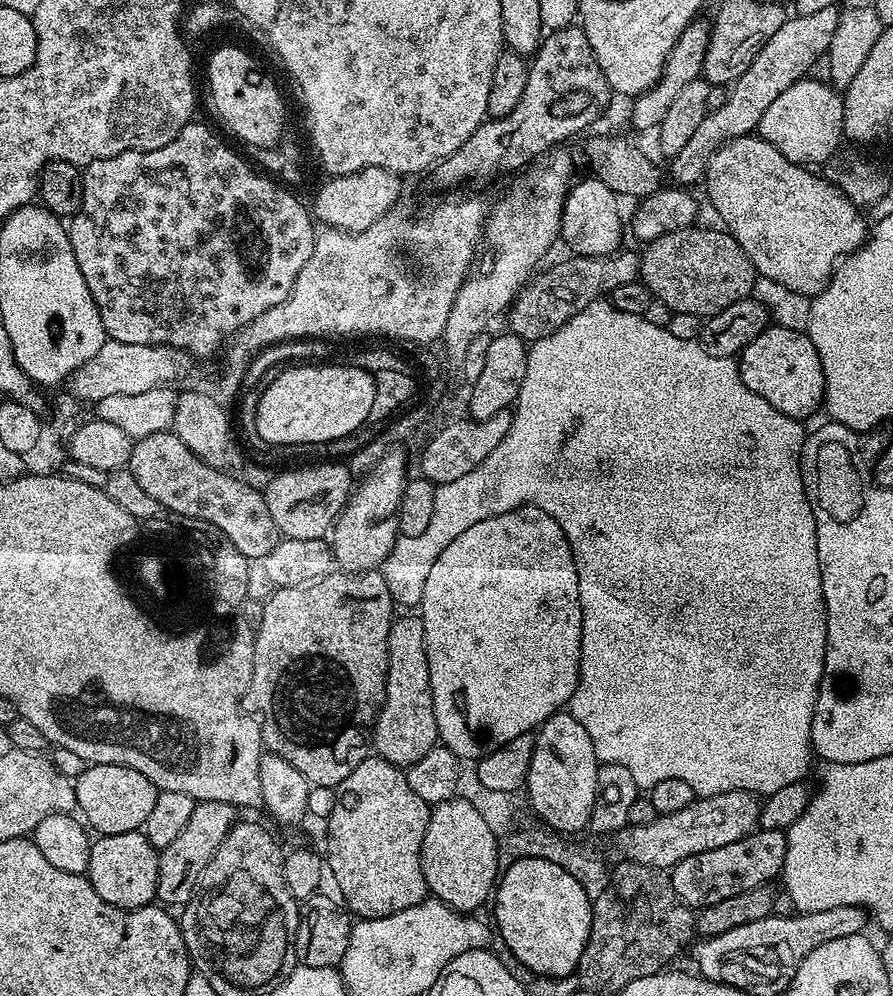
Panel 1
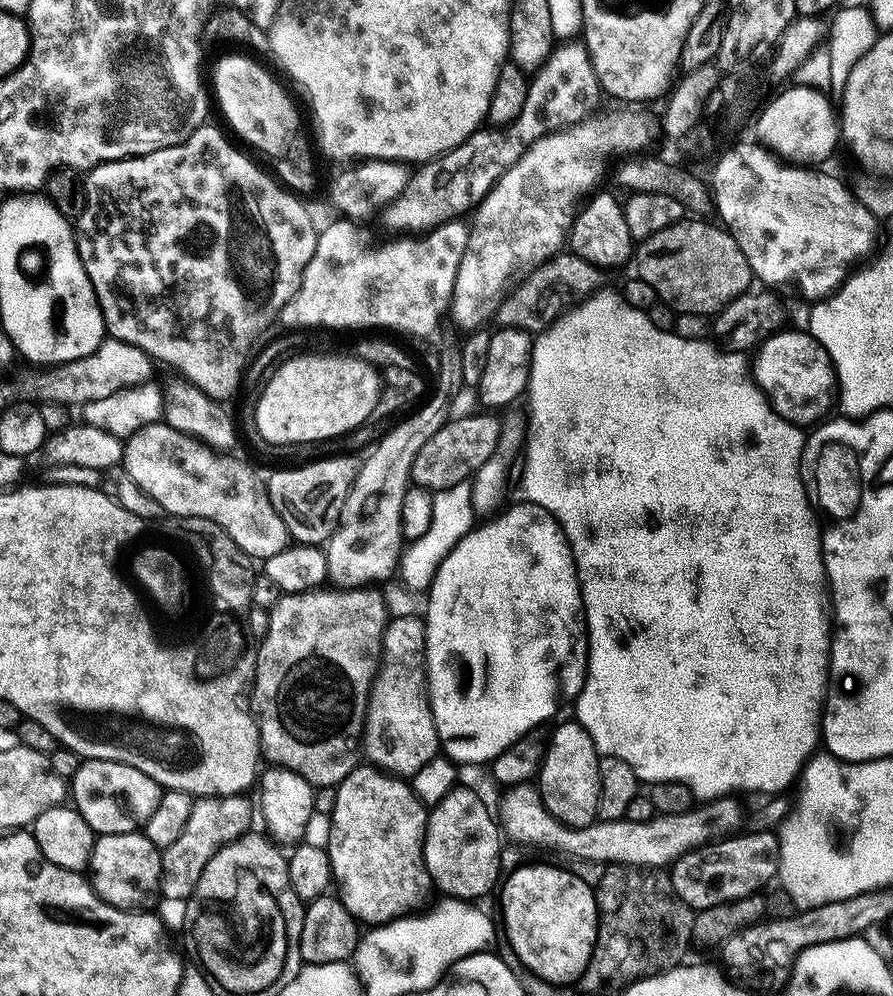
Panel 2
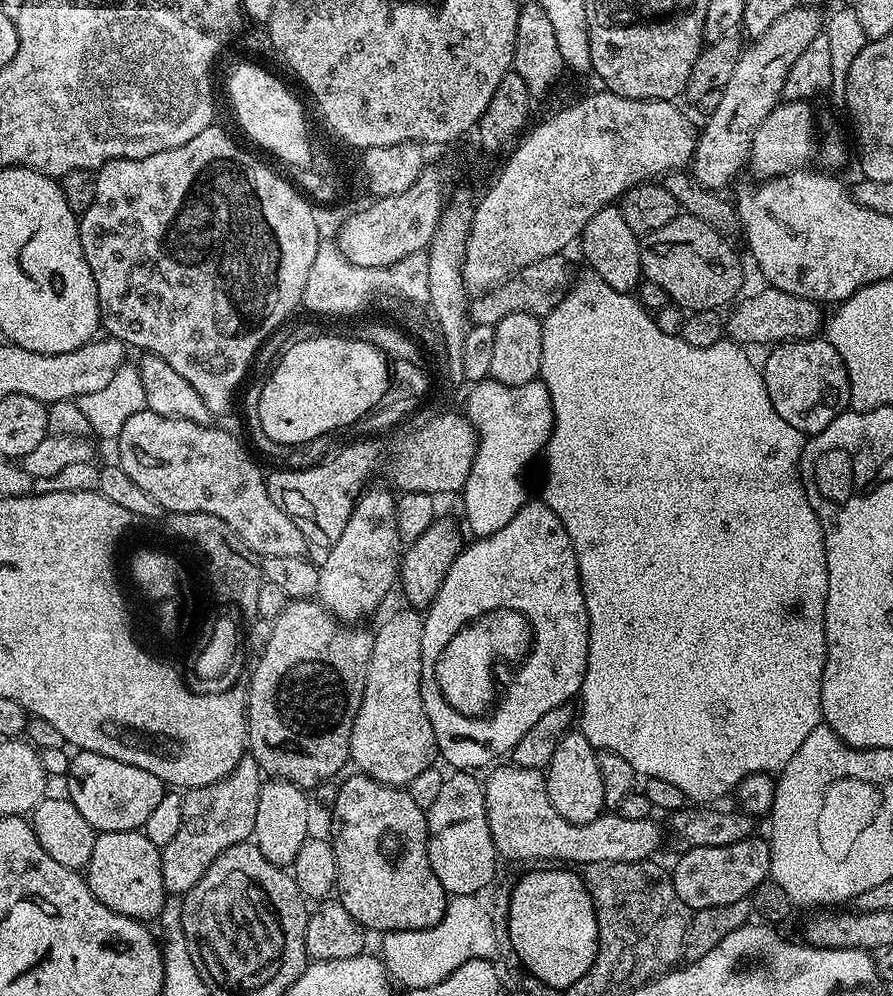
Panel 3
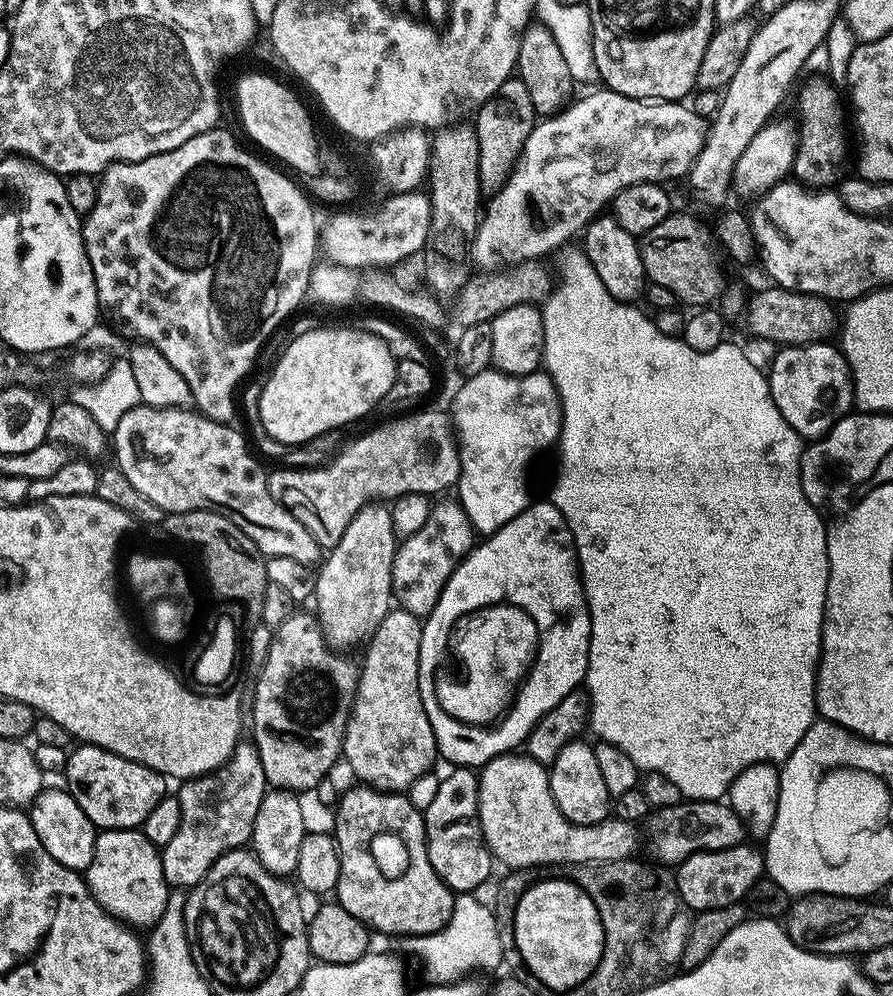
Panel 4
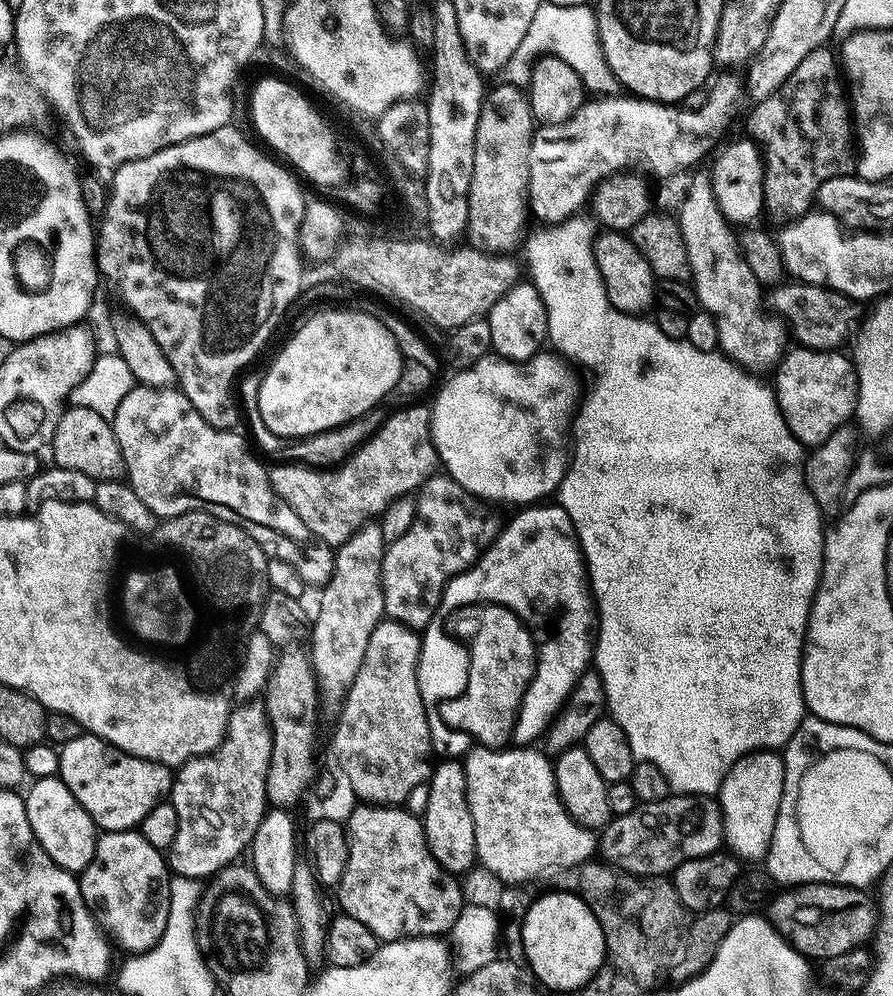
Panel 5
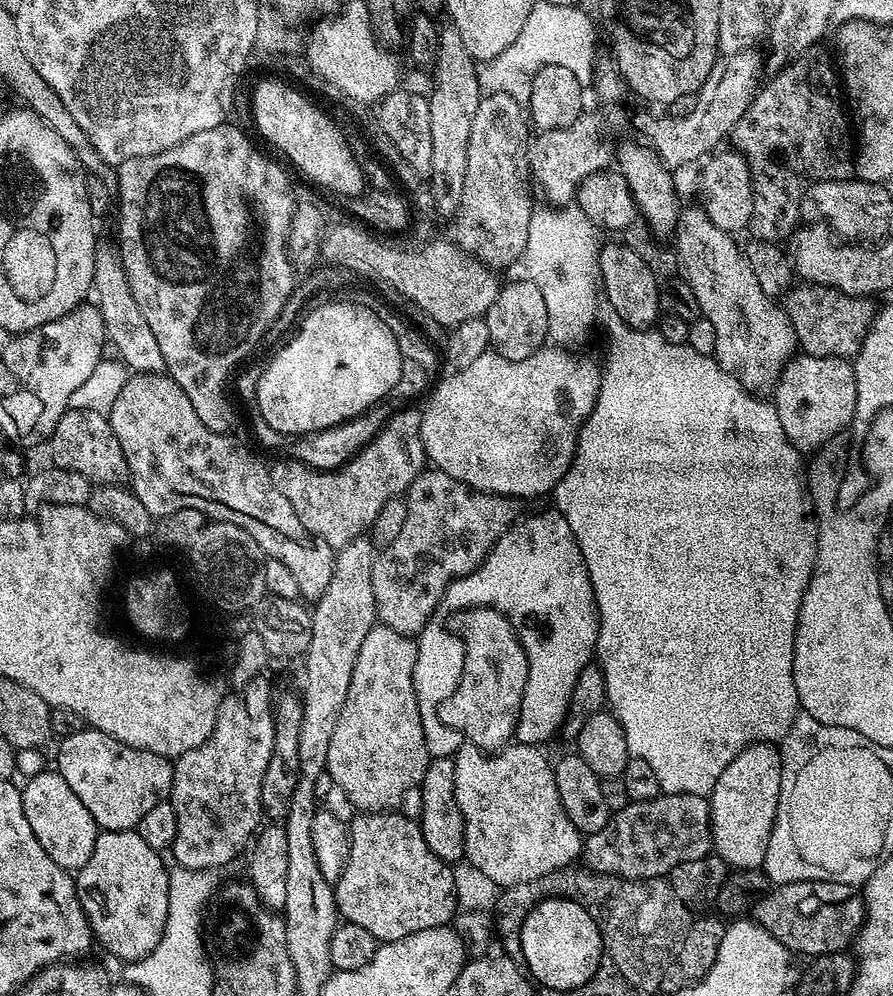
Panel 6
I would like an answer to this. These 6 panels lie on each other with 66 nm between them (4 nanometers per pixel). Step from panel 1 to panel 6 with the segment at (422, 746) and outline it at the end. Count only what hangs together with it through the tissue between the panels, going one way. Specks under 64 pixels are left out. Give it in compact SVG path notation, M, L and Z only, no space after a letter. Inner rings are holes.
M377 623L362 638L362 646L358 650L358 658L354 662L354 670L350 678L350 690L346 694L346 702L342 702L342 714L338 714L338 726L334 726L334 734L330 737L330 750L328 751L328 763L326 769L333 776L335 787L353 804L354 807L360 808L361 813L386 812L389 810L399 809L402 798L406 798L406 790L419 788L422 778L428 769L429 755L426 746L426 734L422 730L422 718L420 717L420 707L416 701L416 691L414 690L414 666L416 665L416 646L417 641L410 636L403 636L398 630L390 630L386 625Z

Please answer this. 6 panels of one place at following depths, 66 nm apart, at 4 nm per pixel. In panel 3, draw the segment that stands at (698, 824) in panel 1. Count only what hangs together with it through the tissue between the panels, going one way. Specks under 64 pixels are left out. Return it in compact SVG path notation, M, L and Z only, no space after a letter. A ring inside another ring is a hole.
M496 768L489 774L484 785L484 806L488 812L488 826L492 835L492 845L497 853L508 860L569 860L572 864L583 866L594 862L634 862L655 857L656 847L660 844L660 828L655 819L630 822L615 814L602 814L589 824L572 824L554 806L548 797L544 785L546 779L543 771L535 768Z

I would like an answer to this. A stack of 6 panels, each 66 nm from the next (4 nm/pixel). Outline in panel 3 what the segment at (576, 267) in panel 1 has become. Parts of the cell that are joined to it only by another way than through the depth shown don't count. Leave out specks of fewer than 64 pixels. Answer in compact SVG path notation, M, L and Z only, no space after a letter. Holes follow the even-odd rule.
M563 255L542 258L532 265L526 266L511 279L491 287L487 292L477 295L468 305L468 314L472 324L491 324L495 326L506 314L529 312L541 318L554 310L556 303L564 297L573 283L574 275L563 260Z

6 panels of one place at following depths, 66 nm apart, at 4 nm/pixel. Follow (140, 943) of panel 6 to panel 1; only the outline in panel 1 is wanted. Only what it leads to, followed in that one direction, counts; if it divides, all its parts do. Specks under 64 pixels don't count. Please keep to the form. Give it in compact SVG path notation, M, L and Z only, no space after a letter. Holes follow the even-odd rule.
M143 831L110 834L92 840L87 878L94 886L98 898L115 908L135 910L149 907L156 900L160 854L144 837Z

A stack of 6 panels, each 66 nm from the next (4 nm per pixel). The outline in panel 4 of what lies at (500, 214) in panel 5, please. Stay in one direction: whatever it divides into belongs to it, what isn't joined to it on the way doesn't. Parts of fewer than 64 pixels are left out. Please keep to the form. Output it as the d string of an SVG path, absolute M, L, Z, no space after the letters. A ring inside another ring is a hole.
M513 78L502 82L490 99L479 105L474 119L478 154L480 155L480 186L485 193L495 194L512 175L524 152L526 140L531 130L538 123L538 114L530 94L526 91L526 82Z

